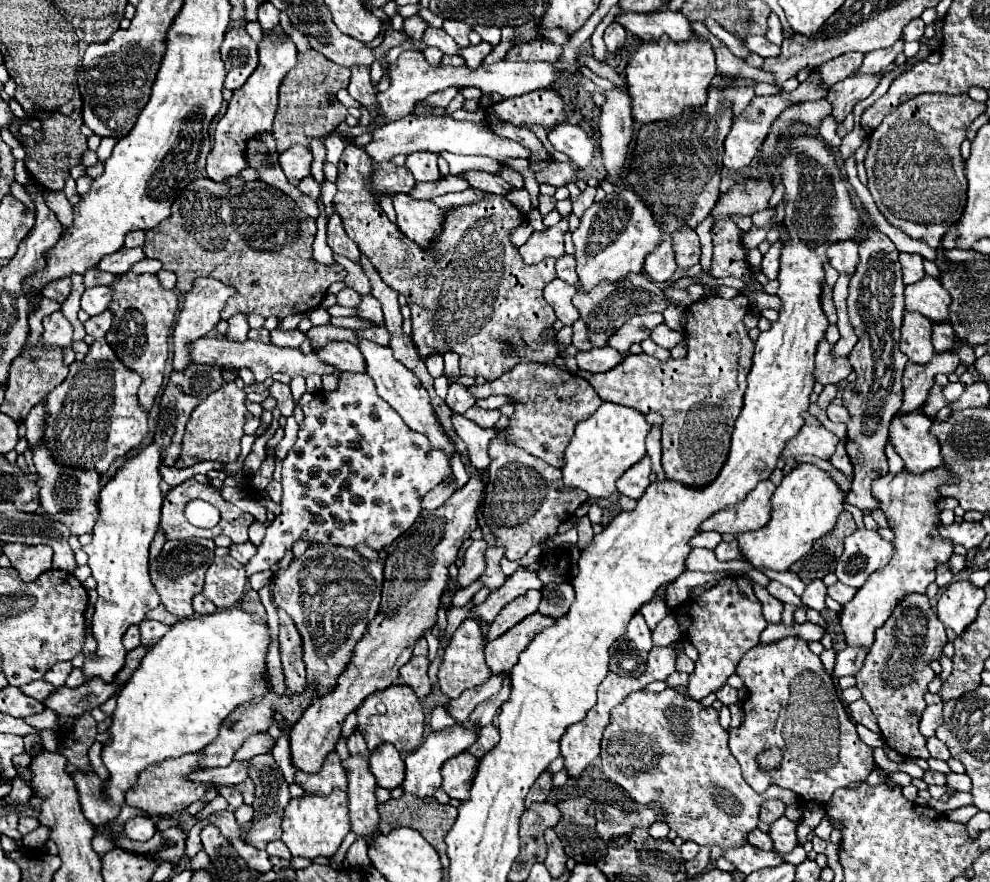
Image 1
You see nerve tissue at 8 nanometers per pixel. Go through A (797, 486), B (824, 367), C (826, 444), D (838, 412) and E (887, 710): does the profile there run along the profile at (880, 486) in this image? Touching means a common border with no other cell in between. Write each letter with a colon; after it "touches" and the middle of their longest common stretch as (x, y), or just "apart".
A: apart
B: apart
C: apart
D: apart
E: touches (892, 612)

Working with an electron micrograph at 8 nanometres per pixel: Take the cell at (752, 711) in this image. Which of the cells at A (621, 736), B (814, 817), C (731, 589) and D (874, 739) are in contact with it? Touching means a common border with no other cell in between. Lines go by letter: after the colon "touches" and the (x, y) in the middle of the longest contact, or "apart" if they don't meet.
A: touches (739, 765)
B: touches (814, 802)
C: touches (743, 655)
D: touches (861, 739)

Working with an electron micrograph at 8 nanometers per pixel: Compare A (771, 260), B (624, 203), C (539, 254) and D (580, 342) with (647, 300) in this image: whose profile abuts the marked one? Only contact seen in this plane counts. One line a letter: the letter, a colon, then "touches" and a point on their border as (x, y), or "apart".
A: apart
B: touches (608, 282)
C: apart
D: touches (586, 332)

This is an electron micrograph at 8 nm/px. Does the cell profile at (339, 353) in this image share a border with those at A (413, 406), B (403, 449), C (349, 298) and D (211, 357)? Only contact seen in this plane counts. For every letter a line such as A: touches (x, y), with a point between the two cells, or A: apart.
A: touches (364, 358)
B: touches (354, 373)
C: apart
D: touches (327, 362)

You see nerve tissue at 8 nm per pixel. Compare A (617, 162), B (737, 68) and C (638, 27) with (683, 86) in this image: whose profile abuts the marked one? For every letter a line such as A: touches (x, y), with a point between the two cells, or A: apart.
A: touches (630, 105)
B: touches (715, 62)
C: touches (669, 38)

